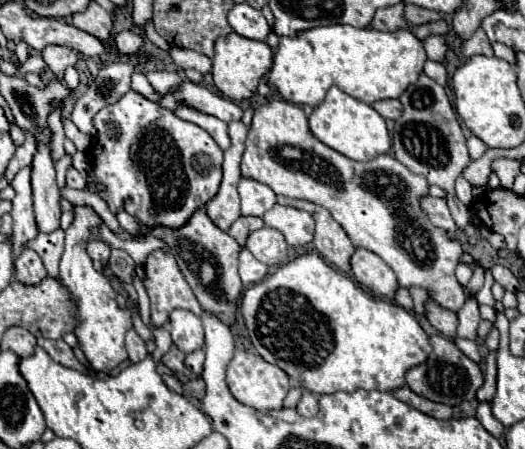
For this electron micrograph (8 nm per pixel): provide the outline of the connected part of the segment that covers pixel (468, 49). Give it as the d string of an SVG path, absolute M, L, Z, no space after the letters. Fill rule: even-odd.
M481 27L471 35L471 39L461 43L461 53L463 53L465 59L469 59L473 55L493 55L491 41L487 39L487 35L483 33Z

